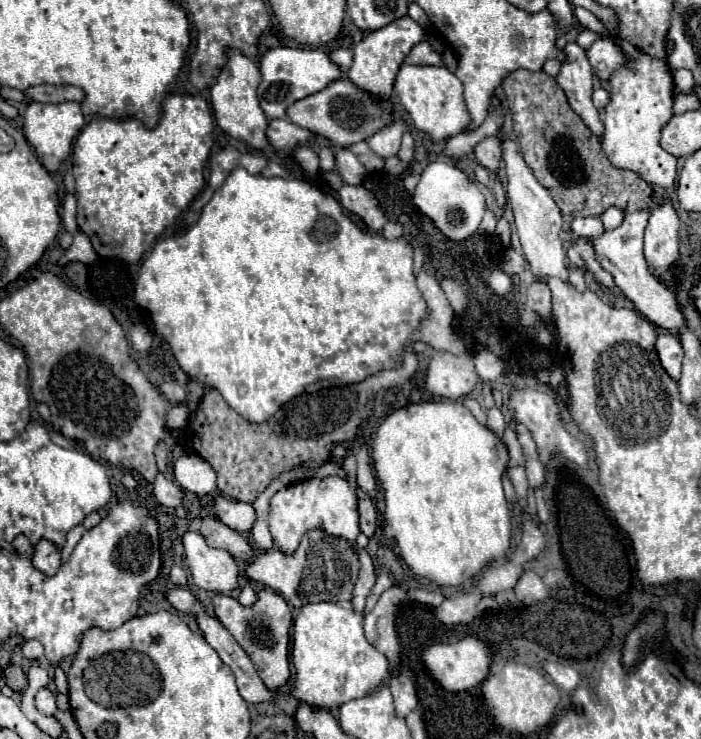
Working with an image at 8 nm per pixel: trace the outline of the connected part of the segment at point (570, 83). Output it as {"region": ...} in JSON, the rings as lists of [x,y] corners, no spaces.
{"region":[[[570,41],[564,49],[564,53],[566,53],[566,59],[556,77],[556,83],[566,93],[570,107],[584,119],[584,123],[592,129],[592,133],[596,133],[600,137],[604,127],[600,123],[598,109],[592,105],[592,99],[590,99],[594,75],[592,75],[592,67],[588,63],[586,51]]]}

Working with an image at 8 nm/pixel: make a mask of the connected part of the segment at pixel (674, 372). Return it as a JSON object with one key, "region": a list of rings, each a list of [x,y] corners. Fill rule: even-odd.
{"region":[[[660,333],[656,343],[654,343],[654,349],[658,353],[658,359],[664,367],[664,371],[674,379],[678,381],[680,379],[680,367],[682,367],[682,347],[678,343],[678,339],[670,333]]]}

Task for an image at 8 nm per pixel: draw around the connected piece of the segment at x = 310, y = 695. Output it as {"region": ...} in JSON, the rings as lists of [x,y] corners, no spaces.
{"region":[[[310,603],[300,609],[292,631],[292,663],[296,667],[292,697],[296,697],[298,701],[312,703],[316,707],[332,709],[352,699],[374,695],[376,691],[380,691],[380,687],[386,685],[390,677],[390,663],[386,655],[376,651],[376,647],[372,647],[366,641],[362,623],[364,623],[364,613],[338,607],[336,603]]]}

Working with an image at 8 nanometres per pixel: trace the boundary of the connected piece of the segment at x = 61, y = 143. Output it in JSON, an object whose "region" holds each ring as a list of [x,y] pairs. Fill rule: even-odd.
{"region":[[[64,101],[64,103],[30,103],[24,113],[24,133],[30,145],[36,149],[40,161],[48,171],[54,171],[62,165],[62,161],[68,159],[72,141],[84,127],[86,119],[80,109],[80,103],[76,101]]]}

